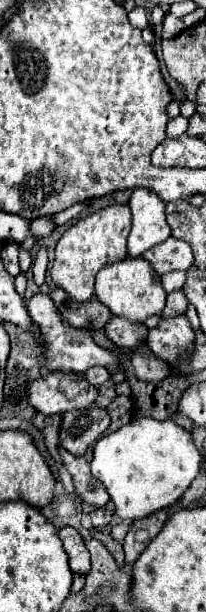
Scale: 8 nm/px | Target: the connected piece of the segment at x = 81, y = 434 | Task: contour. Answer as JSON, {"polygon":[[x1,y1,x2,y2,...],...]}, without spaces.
{"polygon":[[90,406,86,410,72,410,62,416,62,428,60,428,60,444,76,454,82,456,90,448,92,442,96,442,108,428,110,414,106,408]]}

